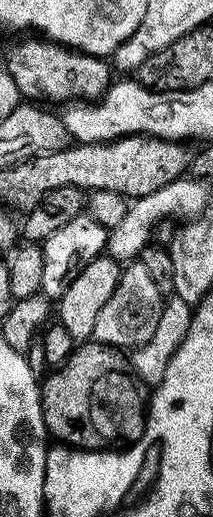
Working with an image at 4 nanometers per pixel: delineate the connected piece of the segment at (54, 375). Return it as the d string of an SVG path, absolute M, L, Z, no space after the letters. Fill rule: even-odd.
M84 341L73 348L63 364L48 372L49 375L45 379L43 376L40 383L40 404L46 429L57 444L81 451L98 451L113 445L131 445L142 437L148 413L150 388L140 380L132 367L131 358L121 348Z

